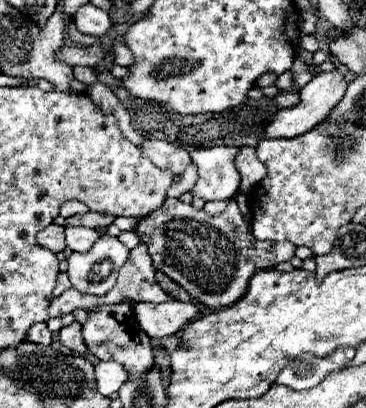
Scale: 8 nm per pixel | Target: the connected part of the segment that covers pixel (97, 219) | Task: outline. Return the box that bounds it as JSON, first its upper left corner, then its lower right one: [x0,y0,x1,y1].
[68,213,114,229]

